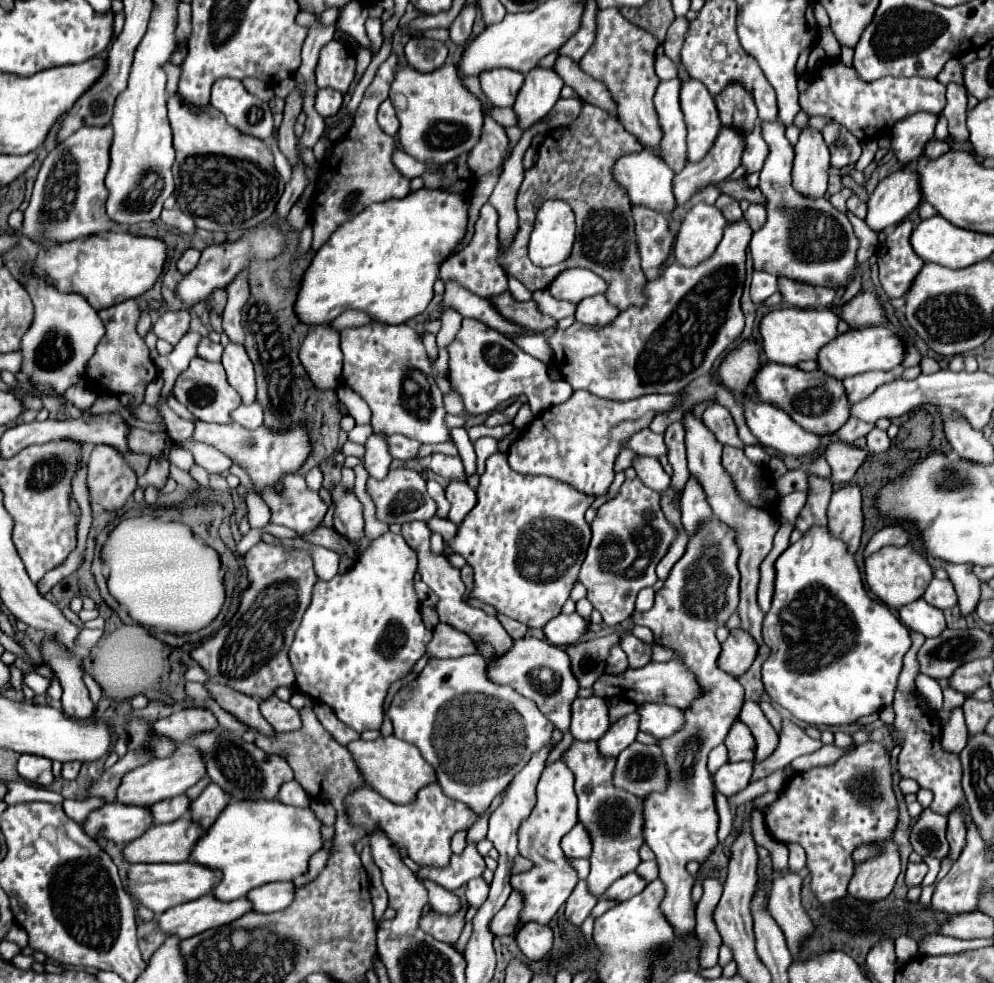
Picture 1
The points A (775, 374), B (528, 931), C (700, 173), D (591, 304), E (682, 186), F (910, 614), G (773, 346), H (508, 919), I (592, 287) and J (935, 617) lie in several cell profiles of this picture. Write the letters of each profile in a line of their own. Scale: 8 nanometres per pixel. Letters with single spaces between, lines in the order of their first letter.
A
B
C E
D
F J
G
H
I

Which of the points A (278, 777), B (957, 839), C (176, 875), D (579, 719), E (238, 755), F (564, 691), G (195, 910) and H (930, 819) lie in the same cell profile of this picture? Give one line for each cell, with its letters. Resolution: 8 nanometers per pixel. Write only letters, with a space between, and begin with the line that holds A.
A E
B
C
D
F
G
H

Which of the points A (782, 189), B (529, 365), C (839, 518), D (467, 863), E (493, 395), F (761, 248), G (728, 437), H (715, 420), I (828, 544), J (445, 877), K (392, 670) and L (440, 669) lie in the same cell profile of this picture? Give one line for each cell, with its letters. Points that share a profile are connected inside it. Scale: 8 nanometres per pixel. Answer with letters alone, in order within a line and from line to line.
A F
B E
C
D J
G H
I
K
L

